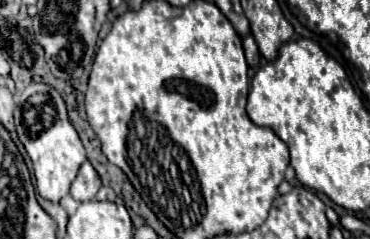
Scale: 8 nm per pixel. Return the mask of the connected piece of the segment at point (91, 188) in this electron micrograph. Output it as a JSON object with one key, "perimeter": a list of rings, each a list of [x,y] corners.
{"perimeter":[[[86,161],[86,163],[80,167],[78,177],[76,177],[74,183],[72,183],[70,195],[72,195],[76,201],[84,203],[84,201],[94,199],[94,195],[98,193],[100,187],[102,187],[102,183],[100,183],[100,177],[98,177],[96,169],[90,165],[90,161]]]}

